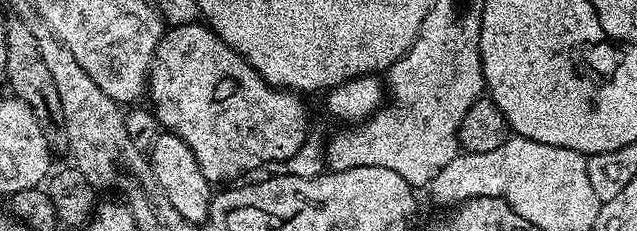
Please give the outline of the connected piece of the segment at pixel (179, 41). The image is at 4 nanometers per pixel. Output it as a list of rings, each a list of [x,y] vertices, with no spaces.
[[[196,21],[192,24],[184,24],[183,26],[172,26],[163,33],[160,44],[154,53],[154,63],[150,66],[148,98],[154,101],[152,111],[158,119],[159,127],[161,127],[163,131],[180,136],[180,138],[192,148],[192,154],[196,156],[196,160],[200,164],[204,176],[212,184],[230,184],[235,180],[241,179],[238,178],[241,174],[250,174],[253,170],[260,169],[262,165],[263,168],[272,162],[288,160],[305,144],[308,135],[311,133],[310,118],[306,115],[306,106],[298,99],[301,97],[299,97],[295,91],[269,86],[265,80],[258,75],[256,68],[252,68],[252,64],[248,64],[248,60],[244,60],[235,50],[228,48],[228,44],[224,44],[224,40],[220,40],[218,33],[211,30],[209,26],[203,24],[201,21]]]

